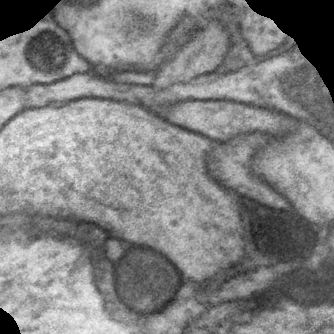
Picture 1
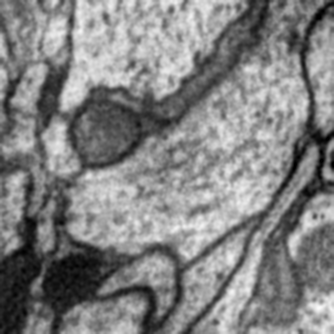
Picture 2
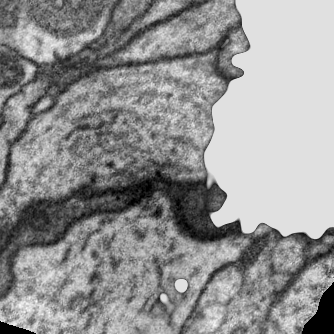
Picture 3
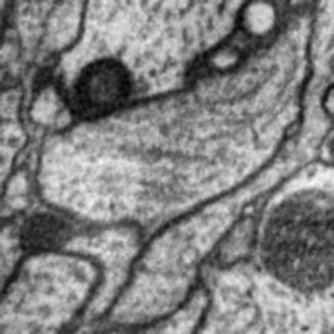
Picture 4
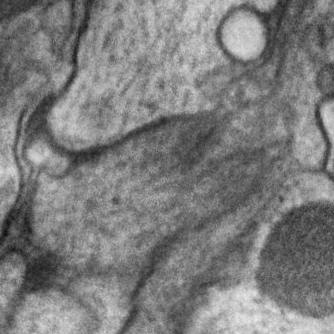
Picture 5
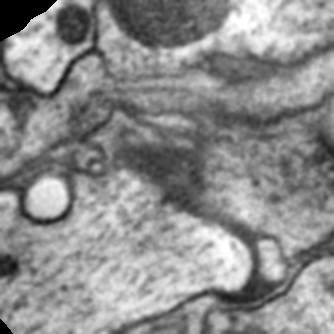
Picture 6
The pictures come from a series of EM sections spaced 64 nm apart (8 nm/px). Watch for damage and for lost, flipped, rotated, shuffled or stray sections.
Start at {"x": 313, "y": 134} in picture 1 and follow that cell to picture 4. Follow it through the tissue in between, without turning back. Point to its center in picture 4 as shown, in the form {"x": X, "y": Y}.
{"x": 51, "y": 288}

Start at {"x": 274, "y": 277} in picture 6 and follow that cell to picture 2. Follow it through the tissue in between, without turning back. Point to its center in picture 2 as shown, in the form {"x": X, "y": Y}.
{"x": 62, "y": 160}

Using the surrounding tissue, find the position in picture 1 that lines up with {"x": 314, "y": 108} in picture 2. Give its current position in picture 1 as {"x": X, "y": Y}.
{"x": 21, "y": 110}

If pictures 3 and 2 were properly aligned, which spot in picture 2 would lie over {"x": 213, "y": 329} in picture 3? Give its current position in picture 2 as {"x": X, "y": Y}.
{"x": 48, "y": 26}

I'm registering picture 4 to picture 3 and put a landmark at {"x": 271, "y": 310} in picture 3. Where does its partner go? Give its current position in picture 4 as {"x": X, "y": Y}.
{"x": 12, "y": 9}

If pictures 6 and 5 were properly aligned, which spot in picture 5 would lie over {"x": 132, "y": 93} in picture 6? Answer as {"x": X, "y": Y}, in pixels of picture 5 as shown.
{"x": 264, "y": 167}

